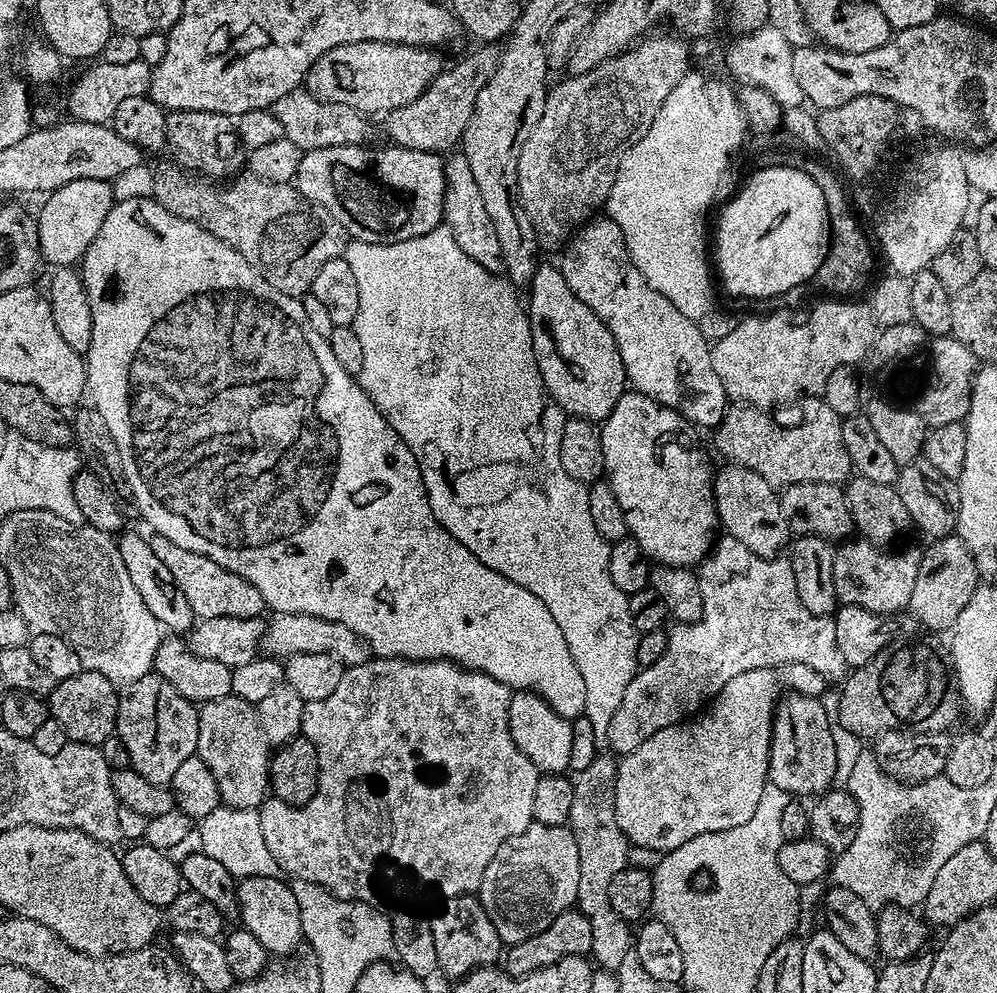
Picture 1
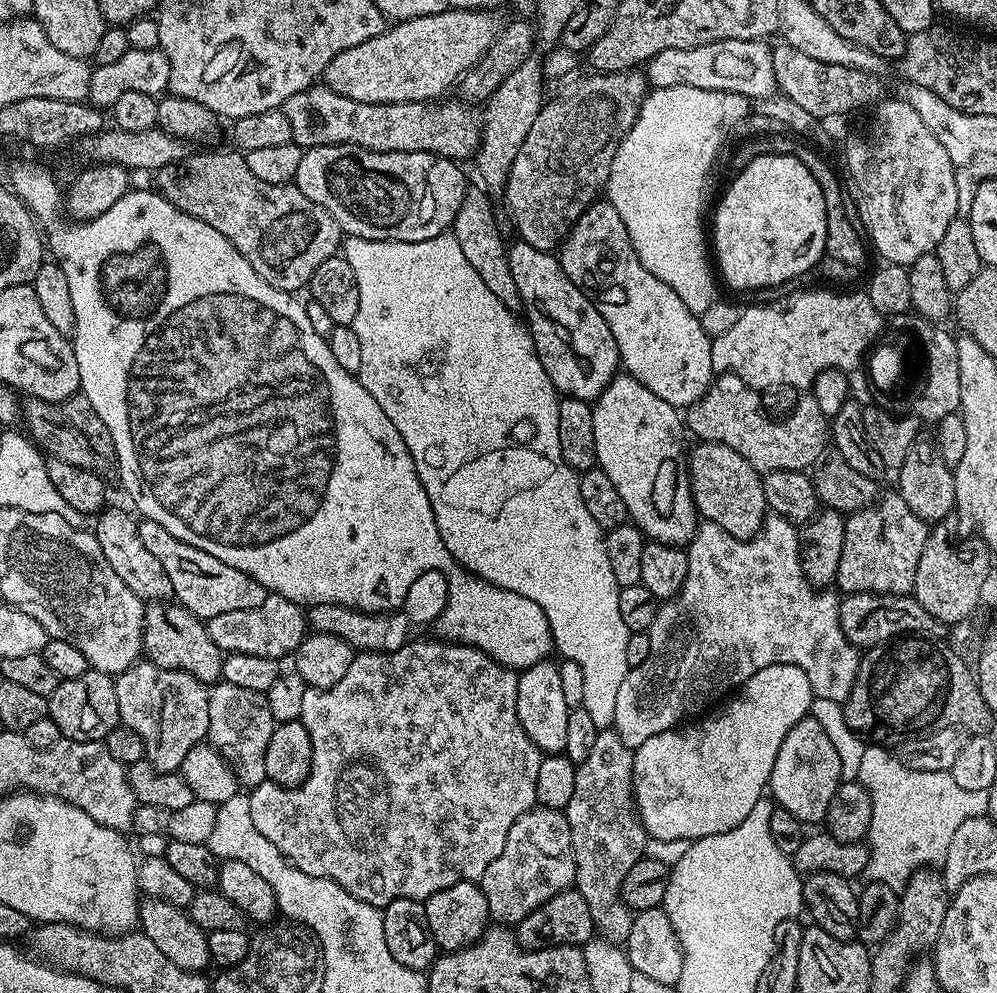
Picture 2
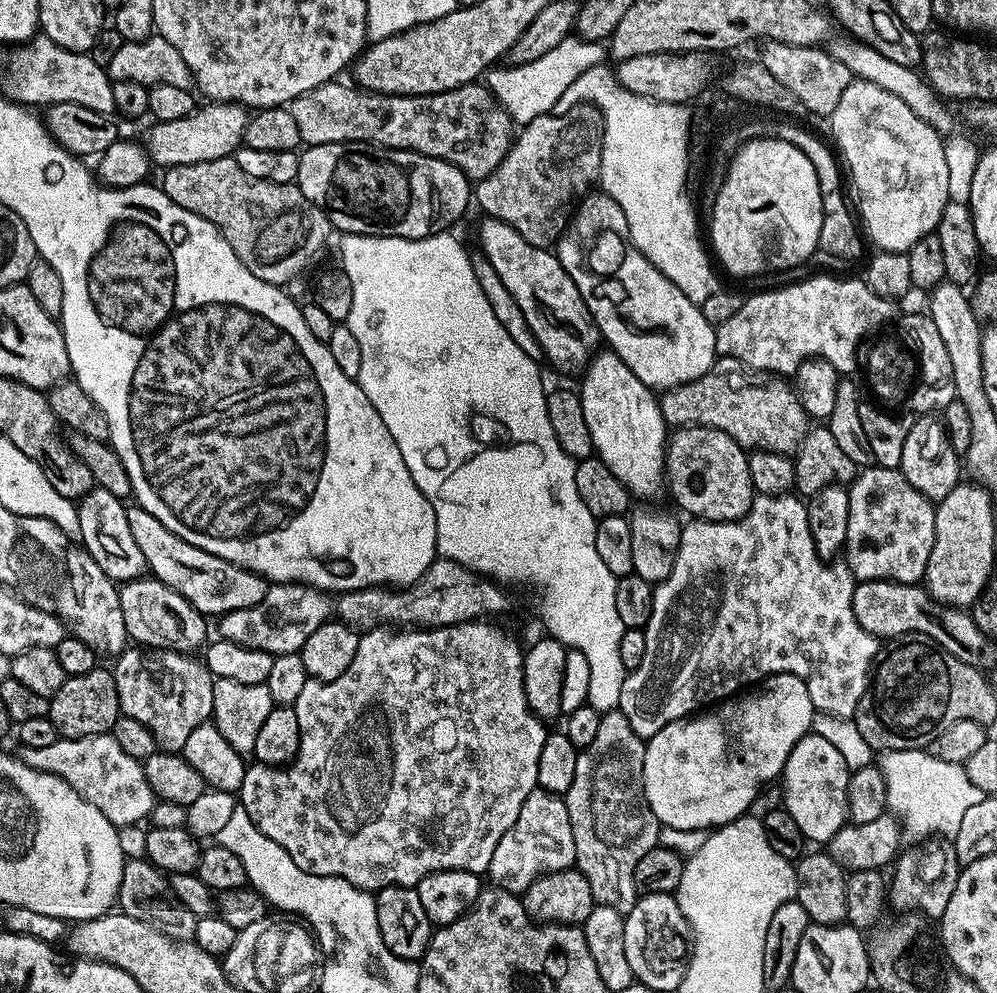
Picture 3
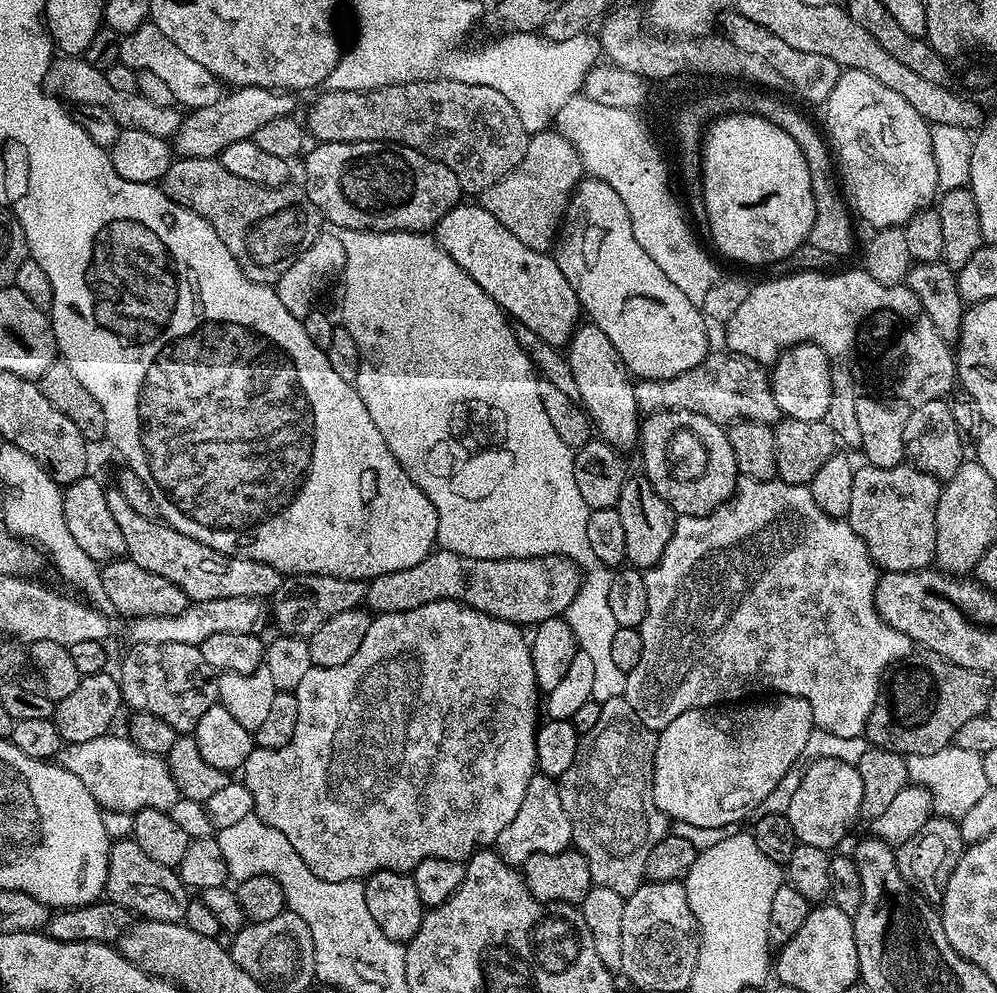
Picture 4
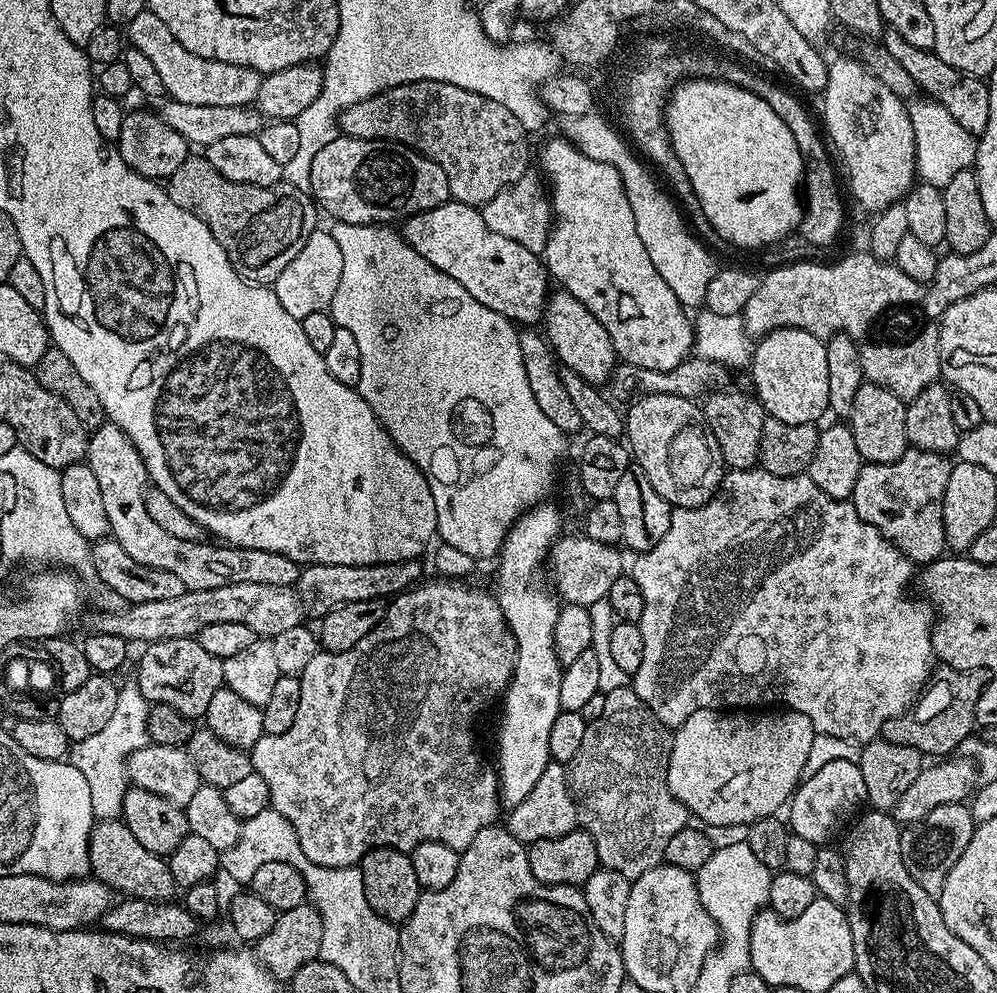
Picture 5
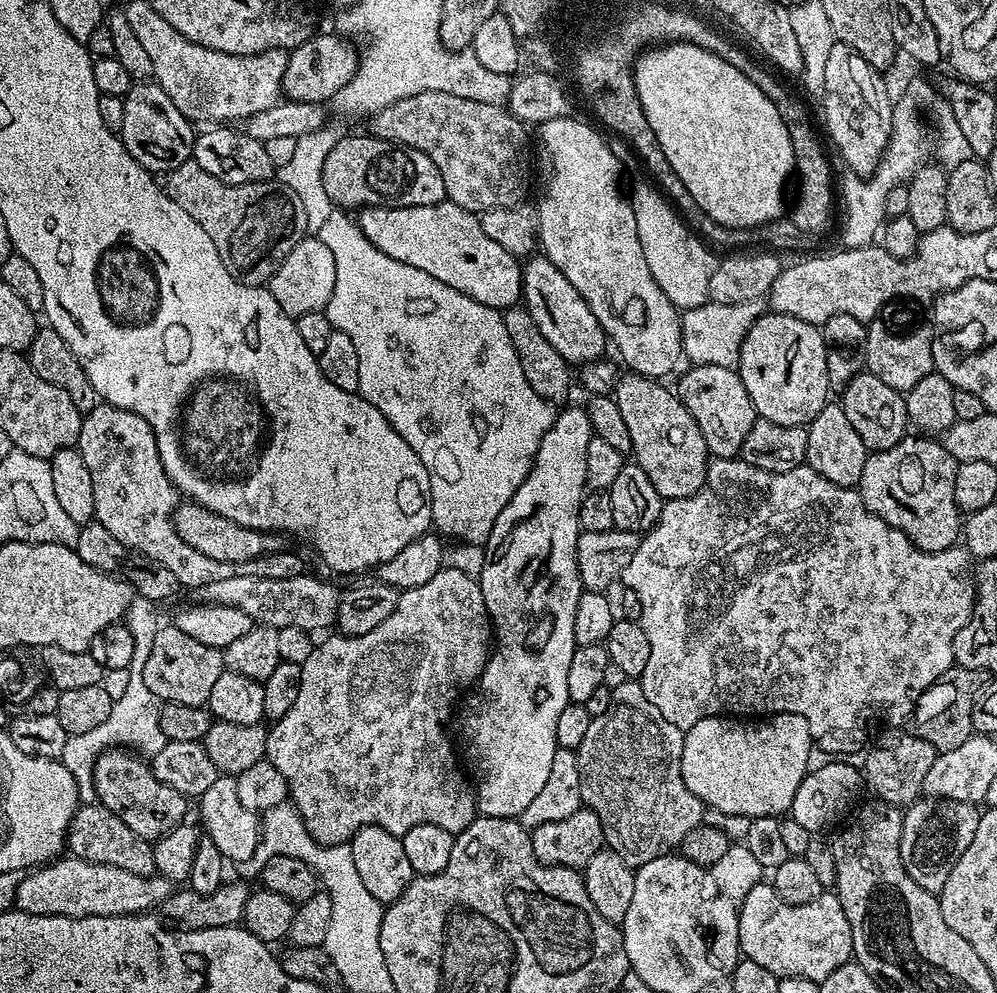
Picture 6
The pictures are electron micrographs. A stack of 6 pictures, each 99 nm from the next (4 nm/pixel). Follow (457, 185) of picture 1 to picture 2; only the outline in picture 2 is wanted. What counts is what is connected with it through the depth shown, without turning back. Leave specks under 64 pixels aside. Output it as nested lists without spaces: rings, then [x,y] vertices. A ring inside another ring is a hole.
[[[484,190],[480,192],[465,191],[462,206],[458,206],[458,214],[454,218],[450,229],[452,235],[458,238],[458,246],[462,246],[462,254],[466,254],[466,262],[478,270],[478,278],[486,282],[486,290],[498,298],[510,311],[519,313],[521,311],[520,295],[518,286],[510,274],[506,240],[500,237],[500,228],[496,225],[496,212],[492,209],[489,193]]]

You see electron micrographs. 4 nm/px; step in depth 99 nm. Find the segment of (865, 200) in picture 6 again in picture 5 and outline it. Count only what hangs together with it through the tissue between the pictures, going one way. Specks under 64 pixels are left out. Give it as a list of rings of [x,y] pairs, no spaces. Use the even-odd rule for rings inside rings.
[[[916,98],[908,104],[908,113],[910,126],[914,126],[916,174],[923,183],[942,190],[954,174],[962,174],[975,165],[977,137],[971,136],[946,106],[931,98]]]

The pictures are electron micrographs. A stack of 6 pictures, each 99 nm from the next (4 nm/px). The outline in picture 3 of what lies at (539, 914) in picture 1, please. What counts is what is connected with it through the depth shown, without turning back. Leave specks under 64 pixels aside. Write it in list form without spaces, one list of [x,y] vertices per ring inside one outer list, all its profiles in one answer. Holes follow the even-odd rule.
[[[536,787],[522,802],[522,811],[514,826],[502,834],[502,842],[494,846],[494,858],[490,858],[487,879],[497,888],[523,894],[539,876],[548,872],[561,872],[573,867],[576,862],[574,830],[570,830],[570,814],[564,805],[563,796],[555,796],[545,788]]]

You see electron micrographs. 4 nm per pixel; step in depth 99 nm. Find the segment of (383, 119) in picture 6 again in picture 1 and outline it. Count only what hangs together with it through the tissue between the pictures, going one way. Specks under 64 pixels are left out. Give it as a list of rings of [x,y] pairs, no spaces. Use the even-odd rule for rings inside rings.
[[[303,87],[296,88],[290,94],[282,94],[282,98],[272,104],[270,111],[278,122],[282,122],[284,139],[294,142],[294,146],[304,152],[322,150],[326,146],[363,145],[367,141],[364,140],[368,136],[365,113],[342,106],[342,102],[322,102]]]

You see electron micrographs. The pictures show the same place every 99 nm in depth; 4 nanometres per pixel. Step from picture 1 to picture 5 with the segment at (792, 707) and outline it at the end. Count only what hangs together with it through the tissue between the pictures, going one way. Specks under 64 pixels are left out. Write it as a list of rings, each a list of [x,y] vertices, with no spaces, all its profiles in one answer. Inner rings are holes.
[[[856,760],[826,762],[822,770],[805,775],[801,779],[787,805],[786,820],[793,833],[806,838],[807,842],[824,846],[832,842],[836,831],[838,836],[841,829],[861,811],[860,803],[863,805],[867,799],[866,781],[862,779],[862,770]]]

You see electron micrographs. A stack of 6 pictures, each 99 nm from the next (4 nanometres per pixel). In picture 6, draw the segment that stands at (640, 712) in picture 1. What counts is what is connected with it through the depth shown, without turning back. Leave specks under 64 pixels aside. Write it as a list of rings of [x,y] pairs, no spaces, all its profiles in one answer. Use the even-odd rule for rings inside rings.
[[[739,458],[731,460],[709,459],[708,478],[705,480],[704,486],[693,496],[669,500],[665,503],[664,509],[660,512],[658,522],[650,531],[643,533],[638,550],[634,550],[634,558],[630,558],[630,562],[625,566],[622,573],[624,584],[630,586],[630,590],[634,590],[634,594],[638,594],[638,602],[640,603],[639,622],[646,630],[646,639],[650,642],[650,658],[647,659],[646,670],[642,670],[638,682],[642,686],[650,706],[654,706],[658,710],[658,714],[662,714],[662,718],[666,718],[666,722],[670,722],[682,730],[687,730],[690,726],[694,726],[694,722],[698,722],[707,716],[727,716],[731,714],[736,718],[763,718],[777,712],[789,712],[790,714],[802,714],[802,718],[806,718],[813,741],[820,745],[828,744],[831,740],[838,739],[840,732],[850,731],[852,720],[866,715],[871,708],[884,708],[885,718],[890,723],[896,724],[892,726],[903,725],[900,723],[903,720],[905,723],[912,713],[915,712],[916,703],[920,695],[931,684],[942,680],[945,674],[951,672],[954,667],[954,638],[958,634],[958,630],[962,630],[962,626],[966,626],[968,621],[972,619],[972,610],[976,606],[976,586],[973,573],[970,571],[970,564],[968,568],[968,563],[970,563],[968,550],[963,546],[953,546],[941,552],[927,552],[918,546],[914,546],[914,542],[910,542],[910,538],[906,538],[906,534],[902,534],[902,530],[894,530],[894,526],[882,522],[882,518],[878,518],[878,514],[868,512],[856,488],[838,486],[834,482],[822,478],[822,474],[818,474],[813,468],[801,466],[794,470],[786,470],[785,472],[771,472],[770,470],[762,470],[753,464],[747,464],[747,462]]]

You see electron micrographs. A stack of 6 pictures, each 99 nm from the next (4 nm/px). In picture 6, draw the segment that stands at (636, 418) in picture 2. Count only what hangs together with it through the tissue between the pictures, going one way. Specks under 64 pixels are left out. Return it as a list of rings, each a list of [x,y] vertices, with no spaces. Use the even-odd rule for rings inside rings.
[[[543,254],[533,255],[525,259],[522,264],[522,275],[524,287],[522,289],[522,300],[526,305],[528,313],[538,322],[538,330],[546,337],[546,342],[562,354],[569,365],[579,366],[599,360],[605,355],[606,337],[598,318],[594,318],[594,310],[586,304],[582,294],[574,290],[574,285],[567,280],[566,274],[554,266],[547,256]]]

